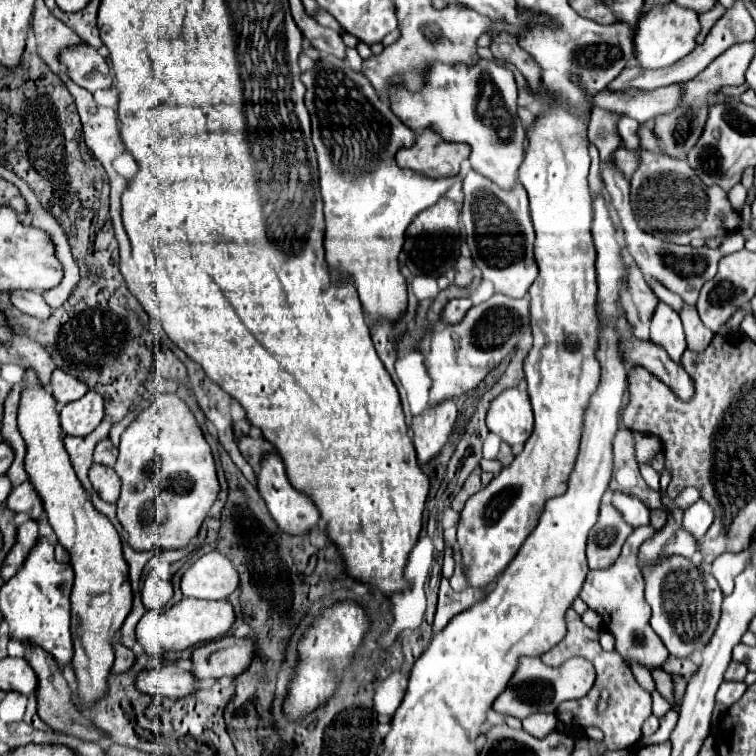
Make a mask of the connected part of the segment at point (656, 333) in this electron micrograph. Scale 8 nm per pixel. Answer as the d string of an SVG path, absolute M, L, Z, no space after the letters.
M660 302L654 312L650 324L650 342L664 348L674 362L680 362L680 356L686 350L686 334L682 328L682 320L678 312L664 302Z

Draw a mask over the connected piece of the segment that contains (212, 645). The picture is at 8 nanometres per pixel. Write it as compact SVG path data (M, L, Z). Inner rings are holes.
M224 636L206 642L192 652L192 672L198 680L218 680L222 676L242 674L252 660L254 644L250 638Z

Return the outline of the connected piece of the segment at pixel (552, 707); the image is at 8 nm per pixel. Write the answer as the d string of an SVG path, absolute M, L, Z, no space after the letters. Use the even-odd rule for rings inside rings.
M522 658L514 676L510 678L510 684L506 686L506 690L494 700L492 710L500 712L500 714L508 714L508 716L516 716L516 718L526 718L530 714L536 712L546 712L546 714L554 714L558 704L564 700L576 700L586 696L586 692L592 688L596 678L596 670L590 664L590 660L586 658L572 658L566 664L552 668L546 666L540 658Z

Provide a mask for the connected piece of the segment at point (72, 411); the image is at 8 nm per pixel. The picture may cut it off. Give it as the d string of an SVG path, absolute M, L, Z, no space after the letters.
M86 392L80 400L70 402L60 412L62 430L70 436L90 434L104 418L104 404L98 392Z

